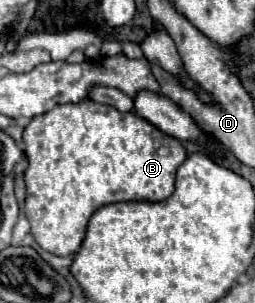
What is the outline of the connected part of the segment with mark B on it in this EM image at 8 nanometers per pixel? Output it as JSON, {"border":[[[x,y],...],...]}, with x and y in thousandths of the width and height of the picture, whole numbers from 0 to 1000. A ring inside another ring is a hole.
{"border":[[[325,330],[318,343],[231,343],[208,363],[137,383],[90,436],[90,469],[114,528],[114,554],[98,561],[98,706],[145,805],[224,845],[278,845],[318,818],[341,733],[396,680],[498,660],[624,667],[663,653],[686,627],[694,554],[733,521],[710,462],[631,436],[522,370],[459,370],[459,356],[365,330]]]}

